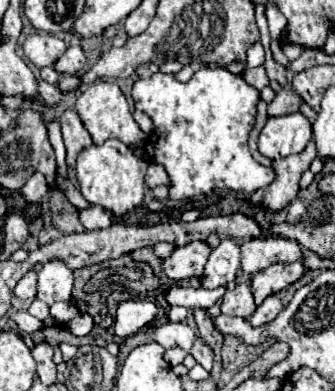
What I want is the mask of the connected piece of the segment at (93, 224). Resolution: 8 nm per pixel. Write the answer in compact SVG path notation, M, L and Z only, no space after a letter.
M90 204L88 208L80 210L80 222L86 230L102 230L112 224L112 218L108 212L104 212L104 208Z

